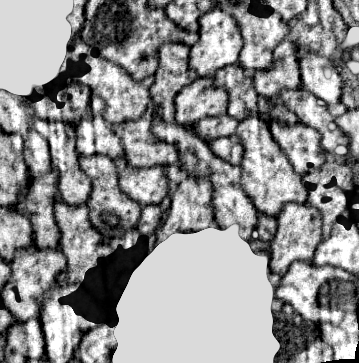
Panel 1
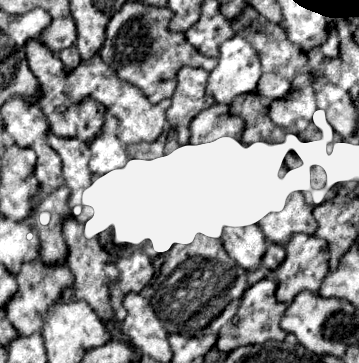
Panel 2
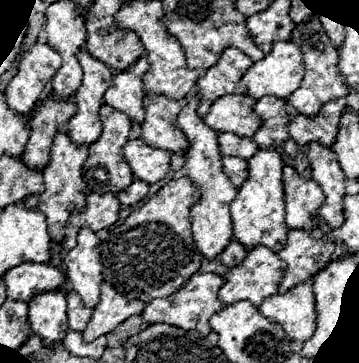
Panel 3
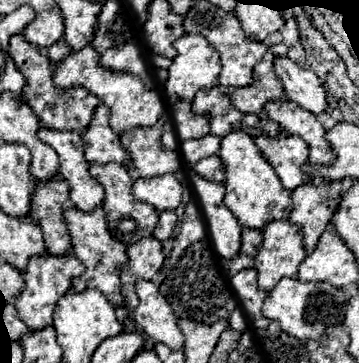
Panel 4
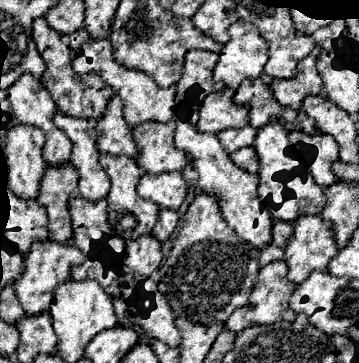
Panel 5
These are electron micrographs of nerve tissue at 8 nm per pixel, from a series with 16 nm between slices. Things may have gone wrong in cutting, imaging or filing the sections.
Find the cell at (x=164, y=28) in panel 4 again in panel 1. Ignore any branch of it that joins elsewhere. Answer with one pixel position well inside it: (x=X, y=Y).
(x=185, y=10)

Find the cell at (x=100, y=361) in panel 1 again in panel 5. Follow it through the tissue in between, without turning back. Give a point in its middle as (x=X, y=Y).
(x=108, y=349)

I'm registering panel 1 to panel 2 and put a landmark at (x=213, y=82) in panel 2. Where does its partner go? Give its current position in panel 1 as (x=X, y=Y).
(x=195, y=56)

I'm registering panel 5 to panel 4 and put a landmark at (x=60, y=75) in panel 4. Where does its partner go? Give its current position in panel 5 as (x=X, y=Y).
(x=79, y=64)

